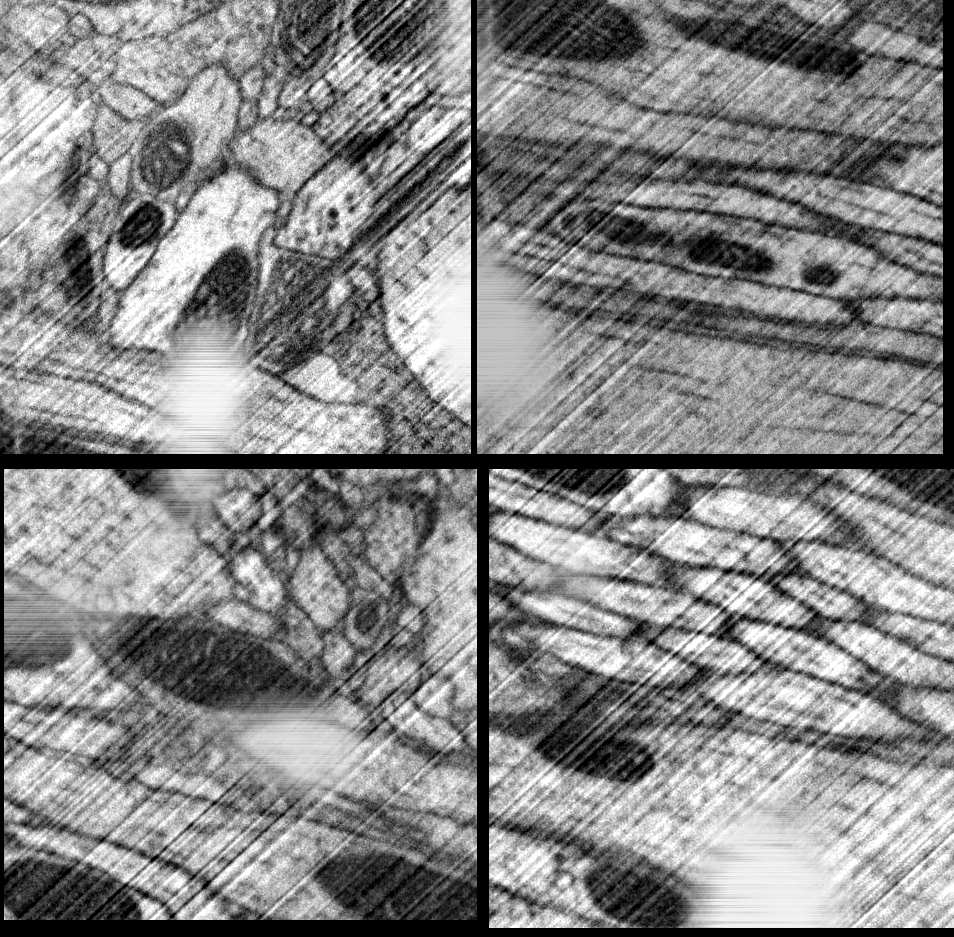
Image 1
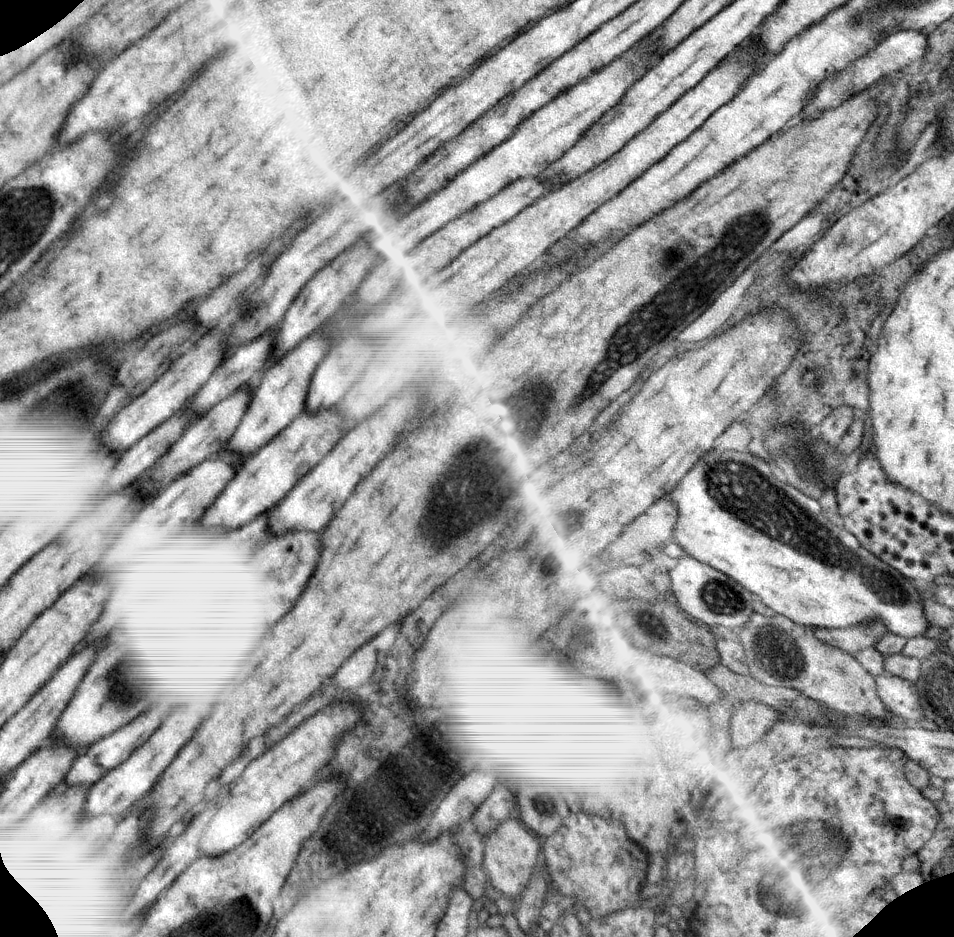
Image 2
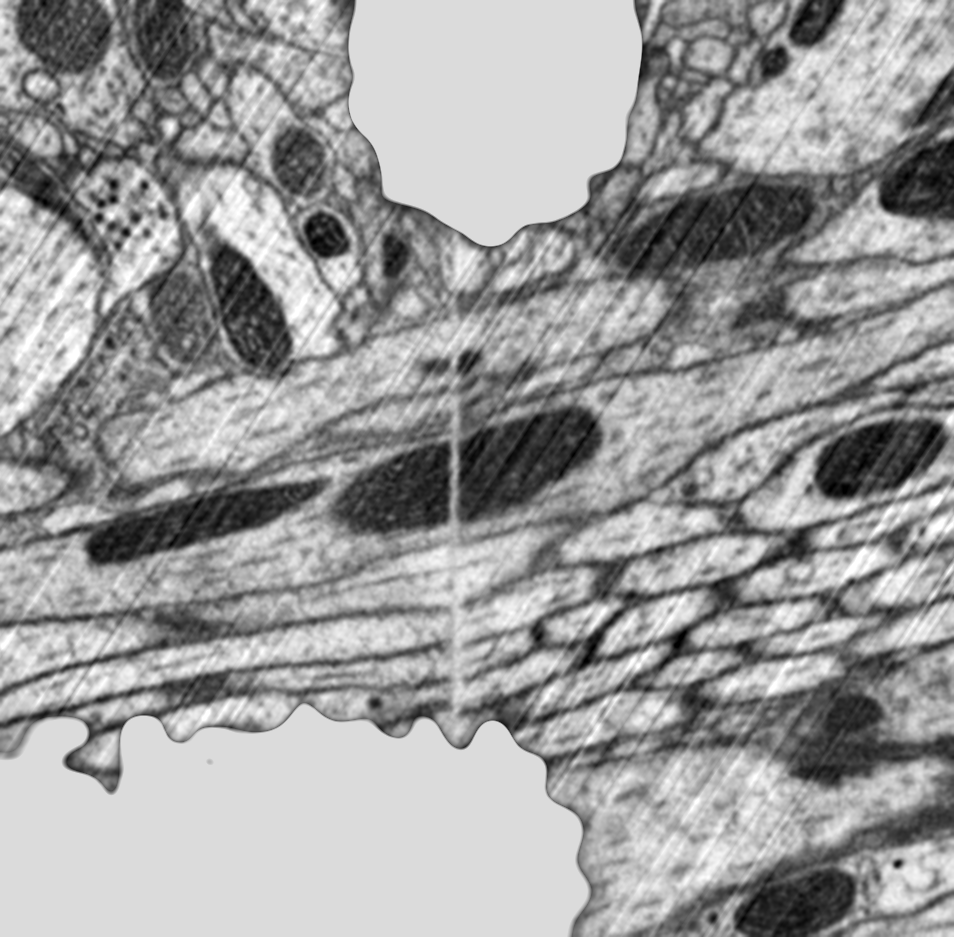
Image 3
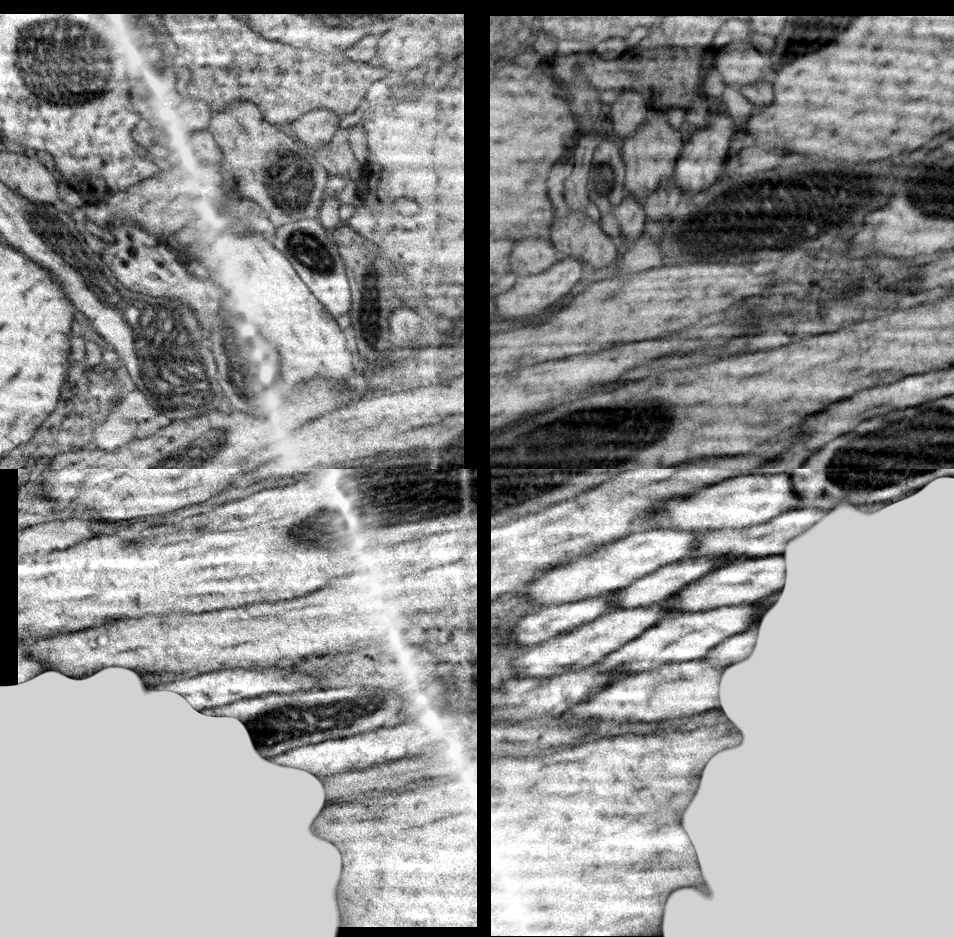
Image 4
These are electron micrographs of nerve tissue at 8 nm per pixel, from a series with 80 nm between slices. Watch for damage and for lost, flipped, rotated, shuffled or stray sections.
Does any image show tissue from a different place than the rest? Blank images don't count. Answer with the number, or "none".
none

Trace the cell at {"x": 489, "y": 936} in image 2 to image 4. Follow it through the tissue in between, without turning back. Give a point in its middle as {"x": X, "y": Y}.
{"x": 740, "y": 65}

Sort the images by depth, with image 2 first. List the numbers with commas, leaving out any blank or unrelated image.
2, 3, 1, 4

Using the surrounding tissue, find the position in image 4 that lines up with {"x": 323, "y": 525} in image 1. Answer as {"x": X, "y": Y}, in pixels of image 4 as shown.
{"x": 641, "y": 78}

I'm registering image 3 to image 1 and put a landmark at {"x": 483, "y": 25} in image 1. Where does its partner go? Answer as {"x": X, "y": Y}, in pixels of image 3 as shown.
{"x": 458, "y": 508}

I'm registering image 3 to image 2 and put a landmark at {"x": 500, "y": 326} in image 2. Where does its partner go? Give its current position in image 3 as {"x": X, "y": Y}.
{"x": 389, "y": 573}

